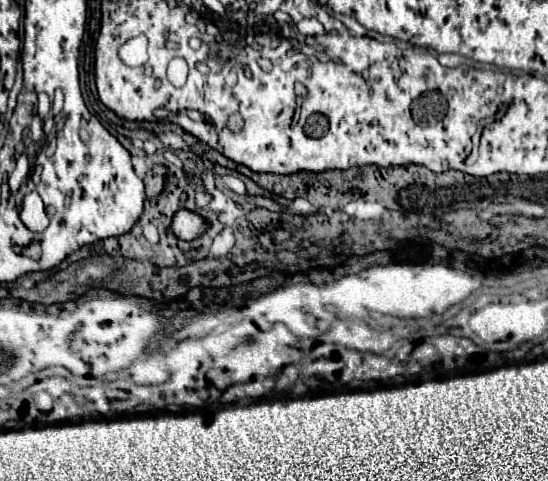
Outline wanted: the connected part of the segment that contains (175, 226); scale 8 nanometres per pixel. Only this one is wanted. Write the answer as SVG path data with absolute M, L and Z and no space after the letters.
M180 209L180 211L176 211L170 228L178 239L192 241L208 229L208 221L206 221L206 217L194 213L190 209Z

